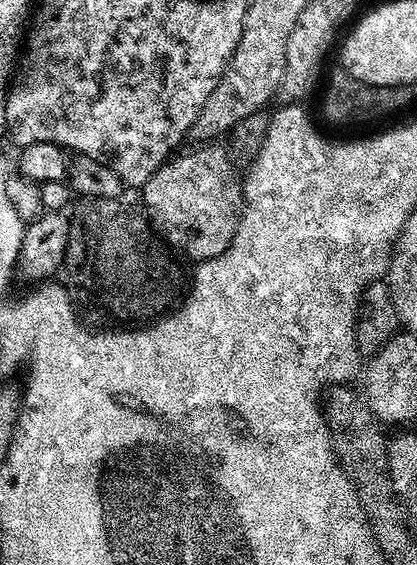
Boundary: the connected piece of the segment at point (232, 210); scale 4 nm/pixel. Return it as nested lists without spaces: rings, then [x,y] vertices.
[[[196,144],[185,154],[169,157],[142,187],[143,205],[165,227],[184,233],[188,254],[196,264],[209,262],[230,248],[244,211],[244,183],[232,167],[234,159],[229,147],[220,145],[224,144]]]

